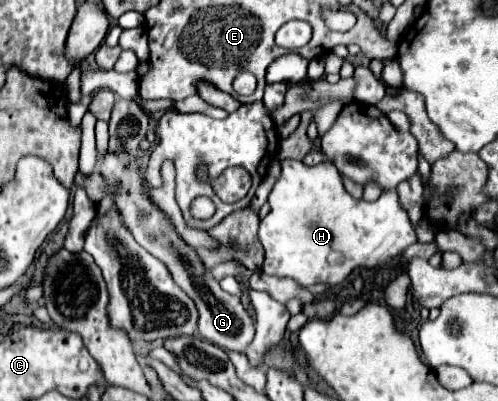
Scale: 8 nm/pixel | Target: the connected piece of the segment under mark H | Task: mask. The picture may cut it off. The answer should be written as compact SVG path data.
M283 160L281 168L281 178L275 182L269 194L271 212L259 224L259 240L265 248L263 264L269 264L269 274L279 278L293 278L301 286L335 286L343 282L355 268L373 268L377 264L385 264L397 258L399 252L409 244L417 242L417 232L407 212L401 208L395 190L383 192L377 202L357 202L345 190L341 174L329 160L323 160L315 166L305 166L303 162L295 160Z

